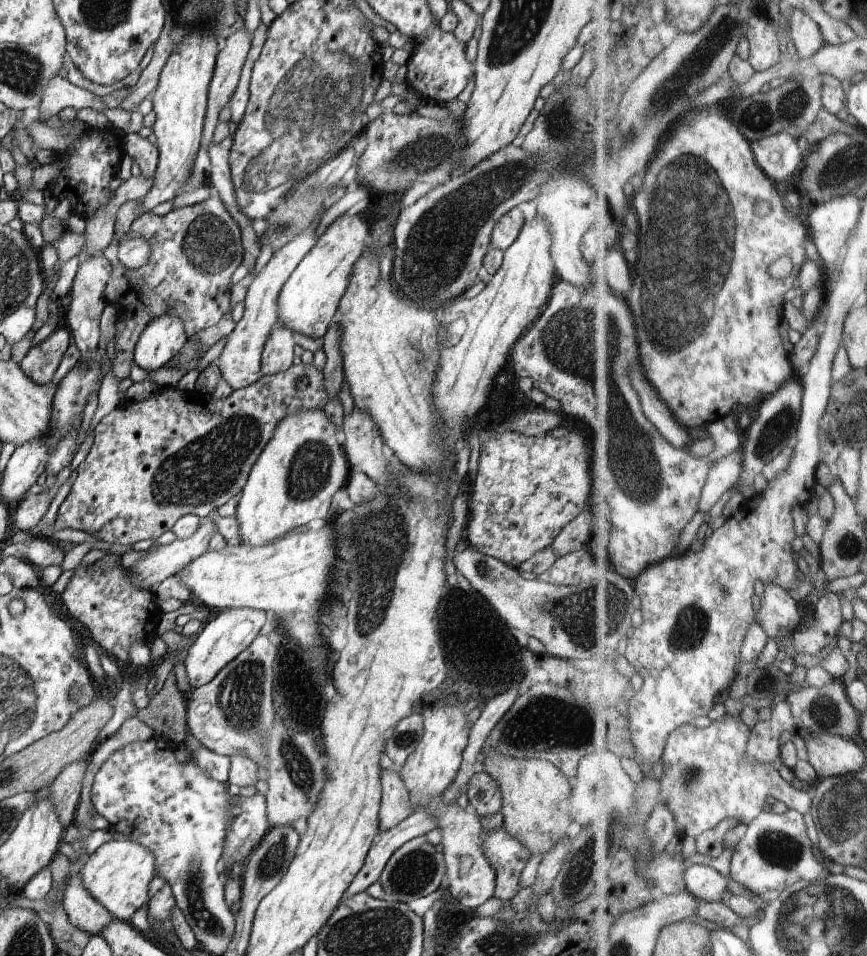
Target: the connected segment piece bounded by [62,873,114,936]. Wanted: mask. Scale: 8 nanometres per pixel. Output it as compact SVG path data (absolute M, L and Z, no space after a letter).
M80 873L73 875L63 894L63 909L70 922L92 935L100 934L114 919L96 899L83 887Z

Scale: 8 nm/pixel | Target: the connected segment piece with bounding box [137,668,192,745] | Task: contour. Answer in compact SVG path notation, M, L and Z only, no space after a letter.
M174 668L165 680L163 688L150 700L148 706L139 709L137 716L156 734L175 745L183 743L192 729L187 722L186 700L176 685Z

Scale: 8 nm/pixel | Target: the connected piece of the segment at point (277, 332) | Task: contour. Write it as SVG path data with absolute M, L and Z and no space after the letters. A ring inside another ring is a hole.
M276 325L264 343L261 354L262 375L276 374L293 365L294 336L288 327Z

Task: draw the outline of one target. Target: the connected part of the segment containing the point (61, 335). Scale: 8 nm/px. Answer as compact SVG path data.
M57 328L40 344L30 347L29 351L19 363L24 374L37 385L48 384L58 365L68 350L71 332L66 328Z

